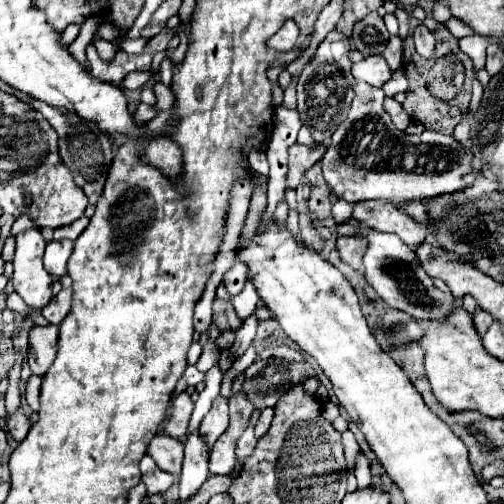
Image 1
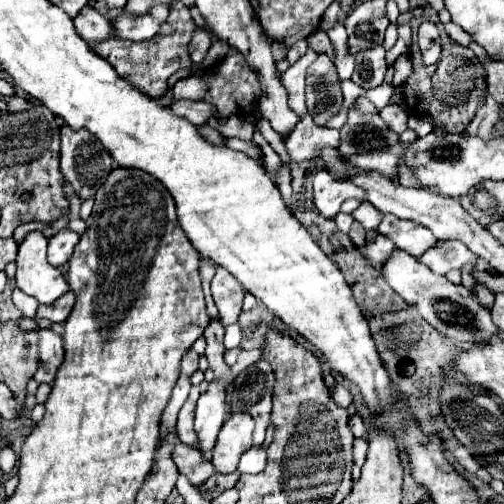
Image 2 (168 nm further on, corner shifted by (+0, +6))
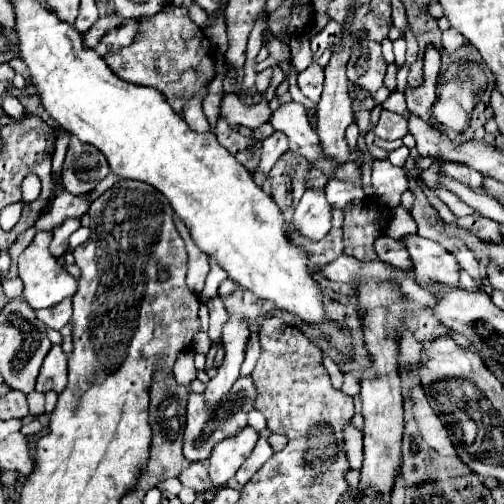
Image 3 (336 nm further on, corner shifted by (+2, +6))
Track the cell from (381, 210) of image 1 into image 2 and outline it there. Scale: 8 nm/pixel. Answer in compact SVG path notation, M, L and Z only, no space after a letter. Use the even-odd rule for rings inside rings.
M384 214L378 226L378 232L388 236L400 250L416 258L436 244L436 238L434 234L430 234L430 230L426 230L424 226L418 226L416 222L398 220L394 218L394 214Z

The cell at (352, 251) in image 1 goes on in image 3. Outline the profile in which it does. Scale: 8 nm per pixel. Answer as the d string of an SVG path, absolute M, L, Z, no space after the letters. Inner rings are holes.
M380 236L374 244L376 254L382 262L392 264L396 268L402 268L404 272L412 268L412 260L408 258L408 250L404 250L404 244L400 240L394 240L390 236Z

